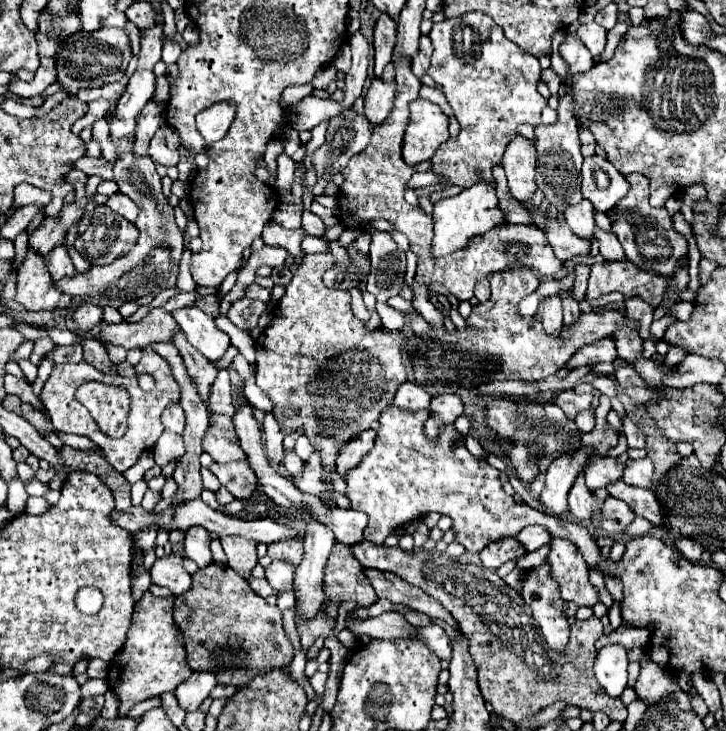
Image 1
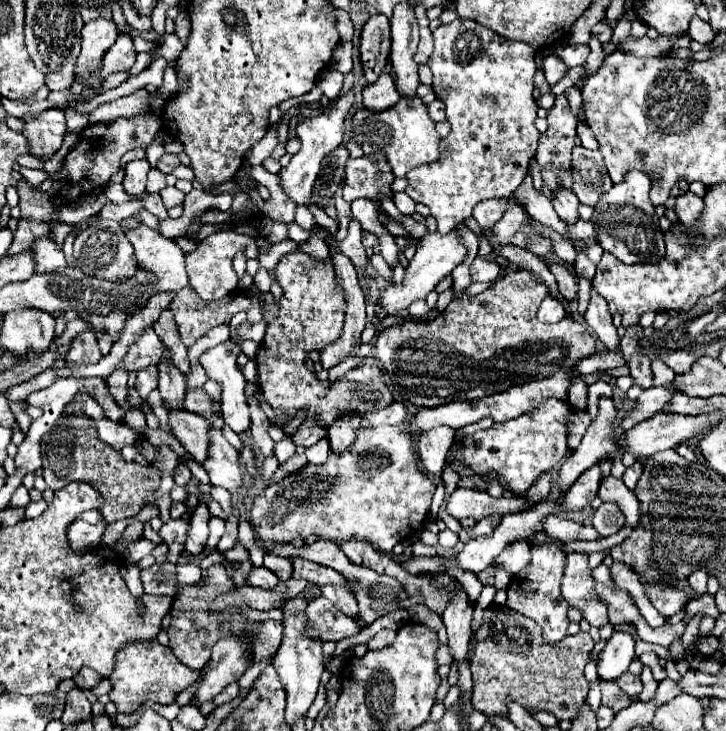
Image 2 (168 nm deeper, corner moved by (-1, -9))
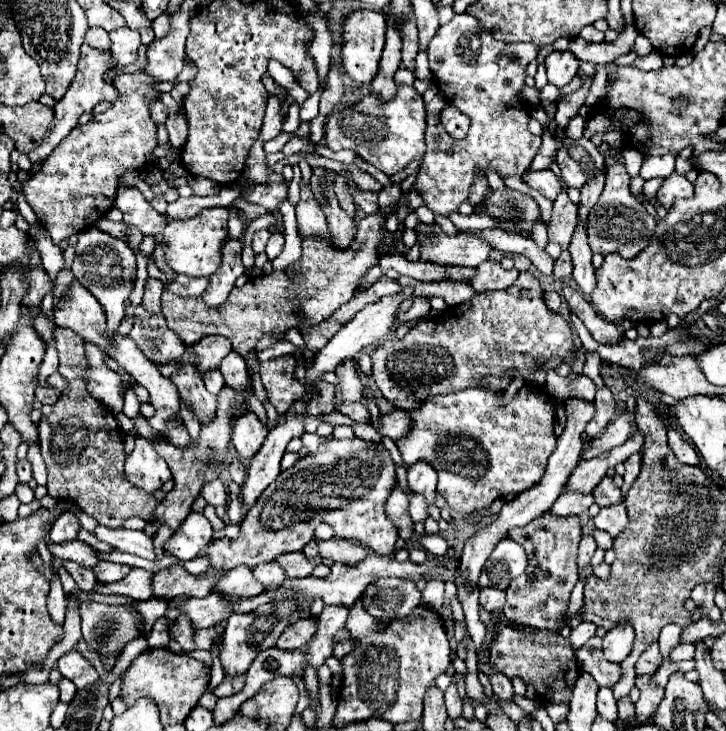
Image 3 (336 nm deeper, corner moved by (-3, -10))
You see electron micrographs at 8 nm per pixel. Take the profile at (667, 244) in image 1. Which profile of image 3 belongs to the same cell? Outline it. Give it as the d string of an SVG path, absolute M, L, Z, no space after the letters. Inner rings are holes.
M616 160L614 166L606 168L604 190L588 216L588 244L590 250L596 254L604 256L608 252L616 252L624 258L632 258L638 256L638 252L642 252L648 246L648 240L652 238L656 220L632 196L628 184L630 184L630 176L626 174L624 164L620 160Z

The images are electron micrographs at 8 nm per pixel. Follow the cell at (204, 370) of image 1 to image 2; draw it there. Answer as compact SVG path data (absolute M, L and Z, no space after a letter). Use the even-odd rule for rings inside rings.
M168 309L162 311L160 319L154 323L152 329L154 329L156 335L162 339L162 343L170 349L174 365L176 365L178 369L181 369L181 371L188 371L190 361L188 361L188 357L184 357L188 349L186 349L186 345L182 343L182 337L180 337L180 333L178 333L176 321L174 321L174 317L172 317L172 313L170 313Z

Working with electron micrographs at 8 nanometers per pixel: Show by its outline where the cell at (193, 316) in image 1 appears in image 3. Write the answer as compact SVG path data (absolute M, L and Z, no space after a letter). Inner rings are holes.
M250 410L236 412L236 428L232 428L232 444L242 460L250 460L262 446L268 430Z

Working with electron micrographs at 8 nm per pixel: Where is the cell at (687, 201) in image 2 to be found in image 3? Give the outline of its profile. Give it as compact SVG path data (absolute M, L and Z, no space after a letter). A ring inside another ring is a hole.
M674 172L674 174L668 176L668 178L664 180L664 184L660 186L660 190L658 190L658 200L660 200L660 204L662 204L664 208L670 208L674 198L688 198L688 196L692 196L692 192L694 192L694 186L692 186L684 176L680 176L680 174Z

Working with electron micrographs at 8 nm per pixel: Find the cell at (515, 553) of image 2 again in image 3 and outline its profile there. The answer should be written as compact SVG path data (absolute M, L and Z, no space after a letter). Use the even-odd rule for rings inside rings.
M502 538L492 554L488 556L480 578L478 588L500 588L504 590L512 578L524 574L524 568L528 566L528 560L524 556L524 548L516 544L514 540Z

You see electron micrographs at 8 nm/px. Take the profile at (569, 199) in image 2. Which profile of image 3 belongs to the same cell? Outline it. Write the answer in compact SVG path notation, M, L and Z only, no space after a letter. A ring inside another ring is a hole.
M526 170L522 174L522 182L528 184L530 188L542 192L550 200L556 200L556 196L560 194L560 182L552 170L538 170L538 172Z

